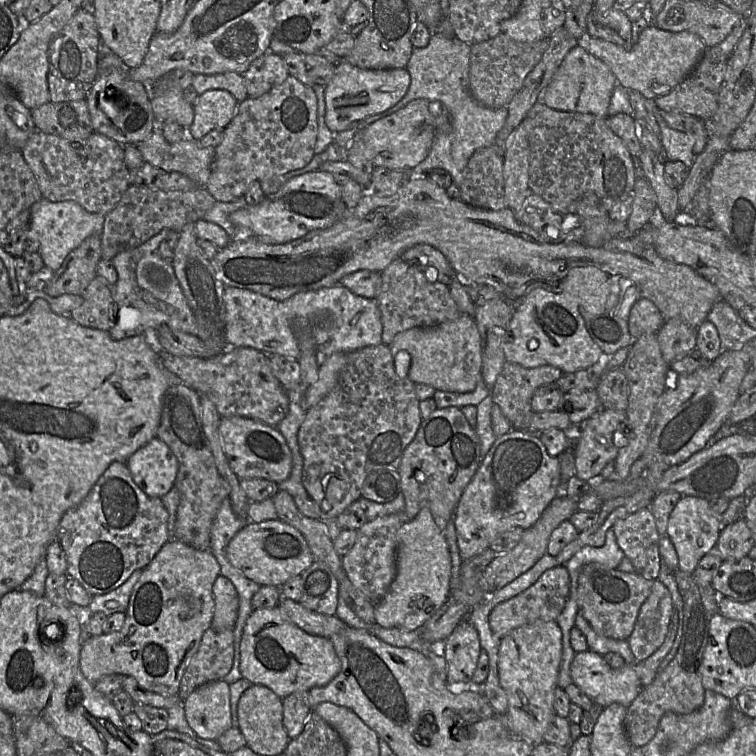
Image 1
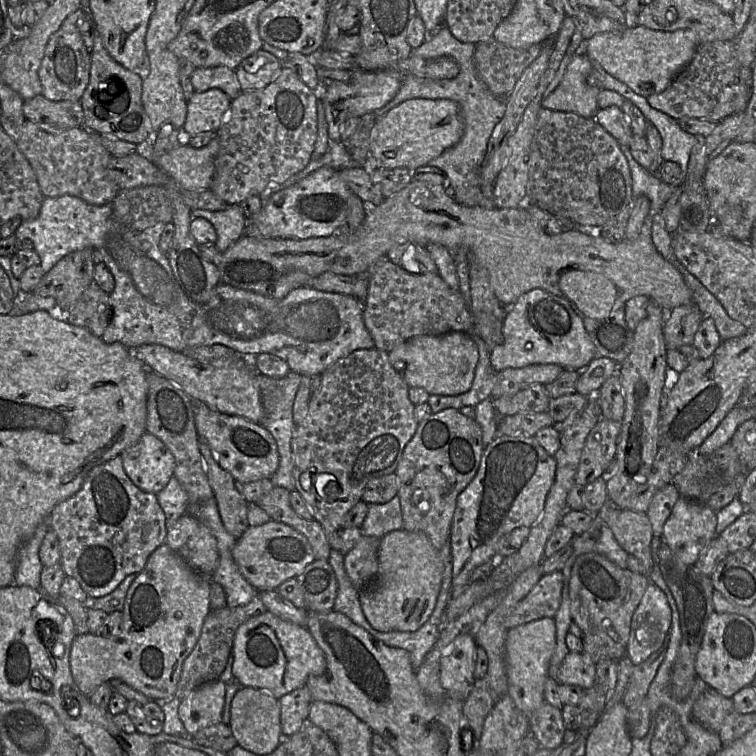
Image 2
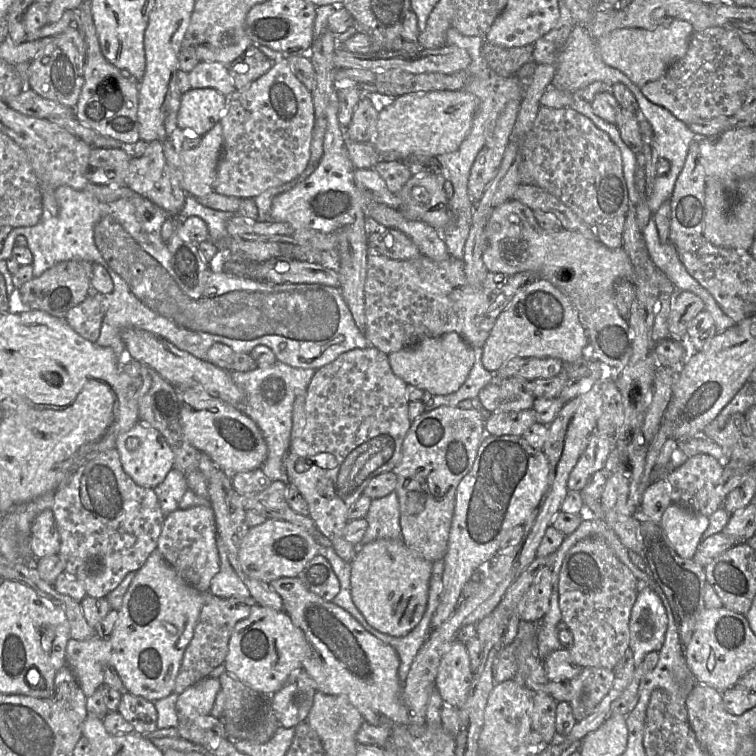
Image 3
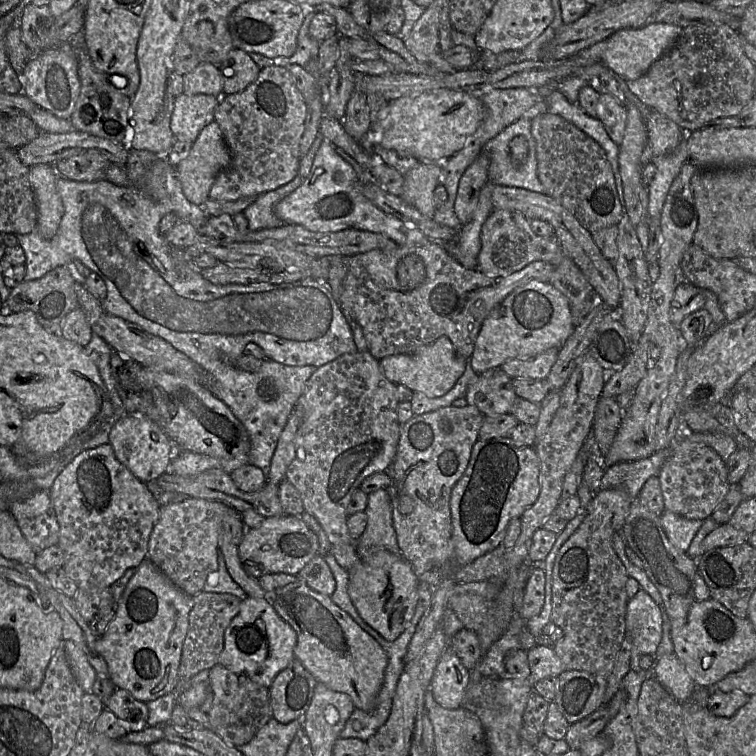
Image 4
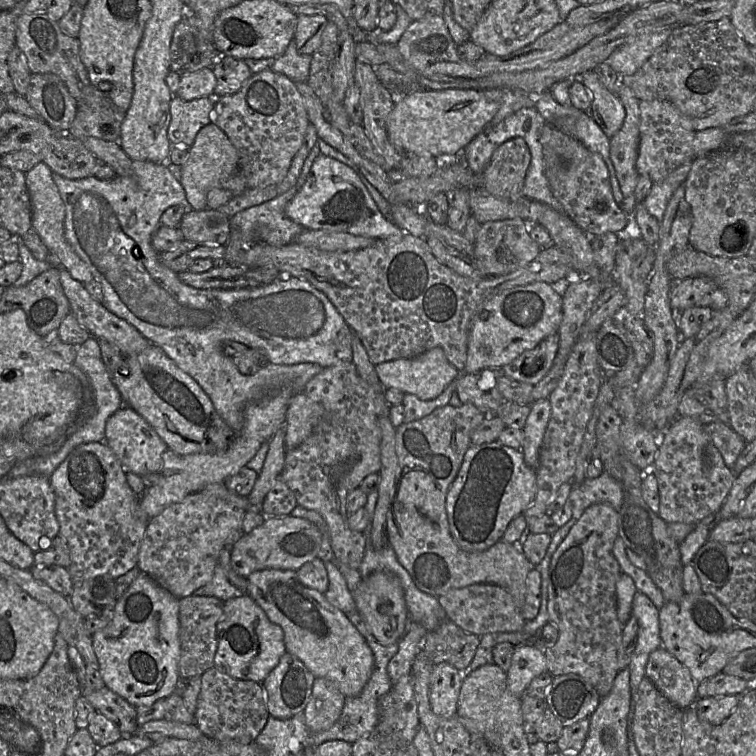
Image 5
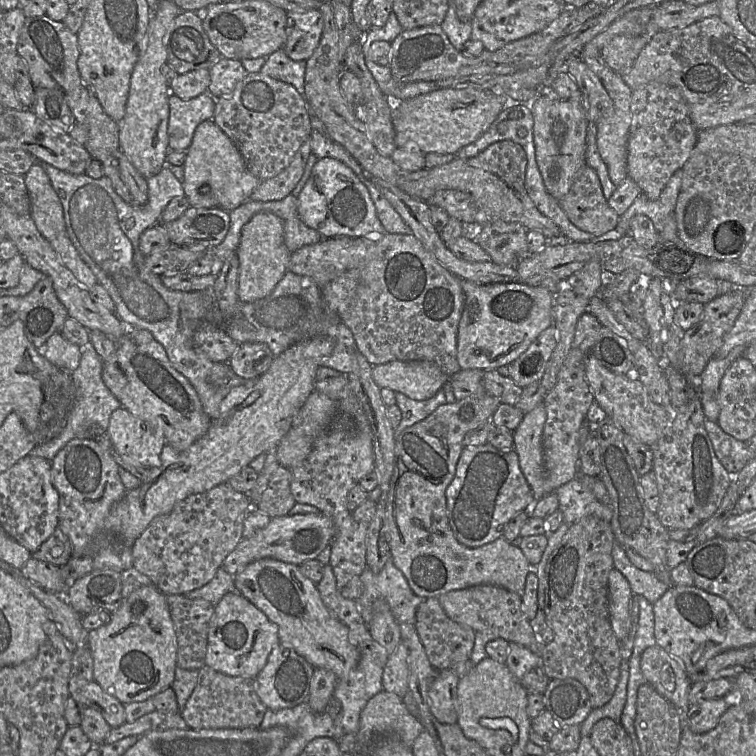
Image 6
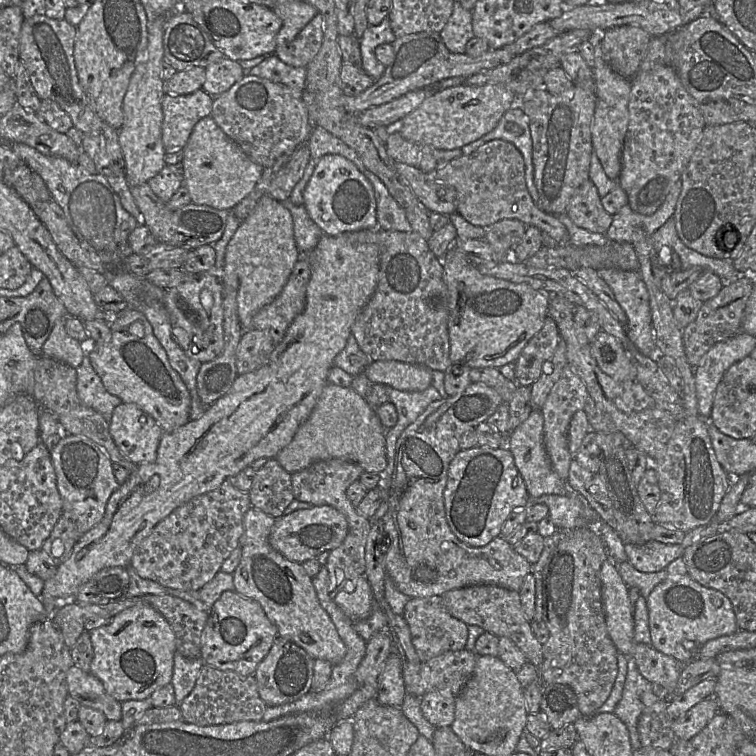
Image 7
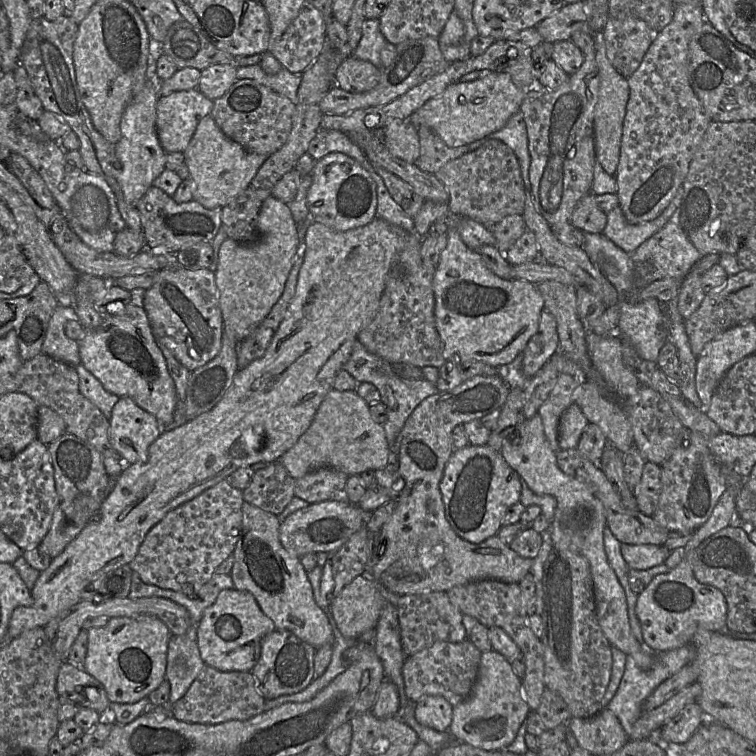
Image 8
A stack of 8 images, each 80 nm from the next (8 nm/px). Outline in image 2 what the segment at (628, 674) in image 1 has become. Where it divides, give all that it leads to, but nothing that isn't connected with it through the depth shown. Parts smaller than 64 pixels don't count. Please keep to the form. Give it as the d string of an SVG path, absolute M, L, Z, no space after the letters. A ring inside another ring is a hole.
M570 652L563 659L558 673L559 684L570 684L583 689L591 688L595 683L596 664L589 656Z

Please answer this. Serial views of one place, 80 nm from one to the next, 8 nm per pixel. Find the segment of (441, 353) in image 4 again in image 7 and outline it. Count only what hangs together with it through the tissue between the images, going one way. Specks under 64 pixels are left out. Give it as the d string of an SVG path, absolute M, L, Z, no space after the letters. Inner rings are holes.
M395 360L372 362L364 373L372 383L389 385L401 391L423 391L432 384L432 373L428 367Z

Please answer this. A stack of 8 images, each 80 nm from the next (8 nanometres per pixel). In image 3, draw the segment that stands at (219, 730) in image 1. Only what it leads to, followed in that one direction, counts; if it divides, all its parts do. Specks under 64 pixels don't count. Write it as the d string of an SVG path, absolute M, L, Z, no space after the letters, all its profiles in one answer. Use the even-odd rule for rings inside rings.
M210 676L184 690L178 695L176 702L178 721L179 718L193 719L200 715L211 714L220 689L219 679Z

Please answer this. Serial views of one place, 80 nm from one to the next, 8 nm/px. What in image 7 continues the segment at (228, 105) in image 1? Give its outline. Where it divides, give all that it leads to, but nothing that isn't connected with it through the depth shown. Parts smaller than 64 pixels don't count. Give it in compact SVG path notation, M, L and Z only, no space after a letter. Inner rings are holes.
M198 90L189 95L166 94L162 100L162 143L166 153L184 150L195 125L211 116L214 97Z

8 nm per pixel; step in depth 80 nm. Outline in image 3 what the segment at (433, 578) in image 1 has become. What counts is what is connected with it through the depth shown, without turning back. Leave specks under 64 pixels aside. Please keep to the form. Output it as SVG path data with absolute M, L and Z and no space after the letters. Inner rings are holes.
M380 539L359 546L351 564L351 596L367 623L377 631L394 637L411 632L421 621L428 602L432 563L411 551L402 541Z

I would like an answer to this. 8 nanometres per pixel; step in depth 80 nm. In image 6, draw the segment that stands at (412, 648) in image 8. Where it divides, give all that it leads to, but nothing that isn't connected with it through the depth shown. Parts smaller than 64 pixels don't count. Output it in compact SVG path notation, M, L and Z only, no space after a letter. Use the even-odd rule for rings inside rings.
M438 598L424 599L416 611L414 628L424 646L429 662L436 670L470 660L475 643L475 631L450 619Z

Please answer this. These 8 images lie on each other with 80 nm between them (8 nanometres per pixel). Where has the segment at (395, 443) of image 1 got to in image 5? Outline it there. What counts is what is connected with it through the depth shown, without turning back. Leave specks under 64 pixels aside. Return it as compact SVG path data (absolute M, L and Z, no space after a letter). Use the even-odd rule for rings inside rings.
M342 362L323 368L305 385L303 393L320 403L324 413L312 433L298 447L287 451L281 477L303 508L319 513L327 527L337 564L359 569L367 548L366 533L352 530L348 525L350 516L346 509L347 496L359 487L364 478L381 469L381 430L375 414L374 391L358 374L353 362Z

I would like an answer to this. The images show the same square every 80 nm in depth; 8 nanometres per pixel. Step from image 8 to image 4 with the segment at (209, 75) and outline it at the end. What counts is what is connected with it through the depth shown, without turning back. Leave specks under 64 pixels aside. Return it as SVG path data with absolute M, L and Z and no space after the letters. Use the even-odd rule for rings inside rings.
M240 49L231 50L218 68L223 79L223 95L243 91L261 71L250 54Z

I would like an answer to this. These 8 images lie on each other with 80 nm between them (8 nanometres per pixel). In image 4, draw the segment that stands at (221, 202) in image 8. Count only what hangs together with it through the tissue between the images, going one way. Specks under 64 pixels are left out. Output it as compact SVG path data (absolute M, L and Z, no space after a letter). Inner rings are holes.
M213 121L202 129L191 146L186 158L176 166L179 179L186 198L197 206L203 206L209 198L209 192L217 175L231 164L231 155L218 123Z

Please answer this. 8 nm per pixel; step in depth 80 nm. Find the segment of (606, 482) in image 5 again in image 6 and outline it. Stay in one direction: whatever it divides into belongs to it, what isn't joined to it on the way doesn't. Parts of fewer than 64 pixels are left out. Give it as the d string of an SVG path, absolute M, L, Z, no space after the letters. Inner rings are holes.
M579 478L560 486L554 493L558 497L558 510L561 511L565 524L572 525L585 516L596 516L607 522L611 520L611 507L586 490Z

